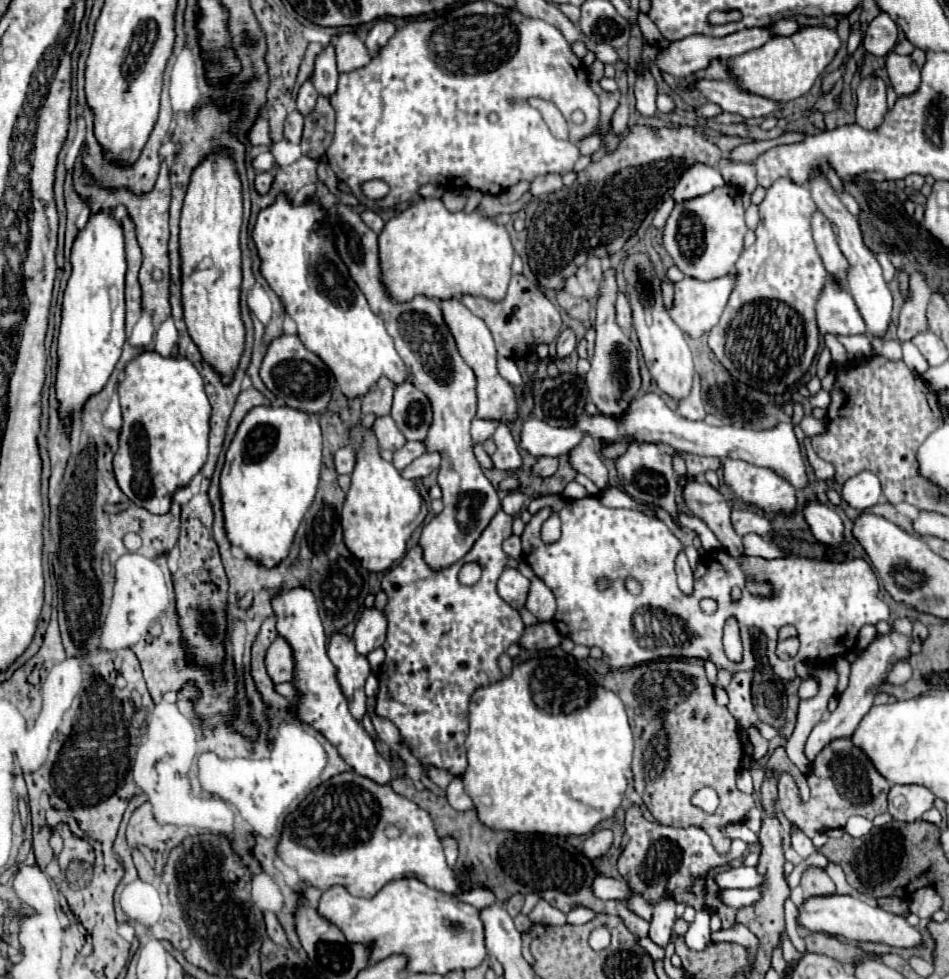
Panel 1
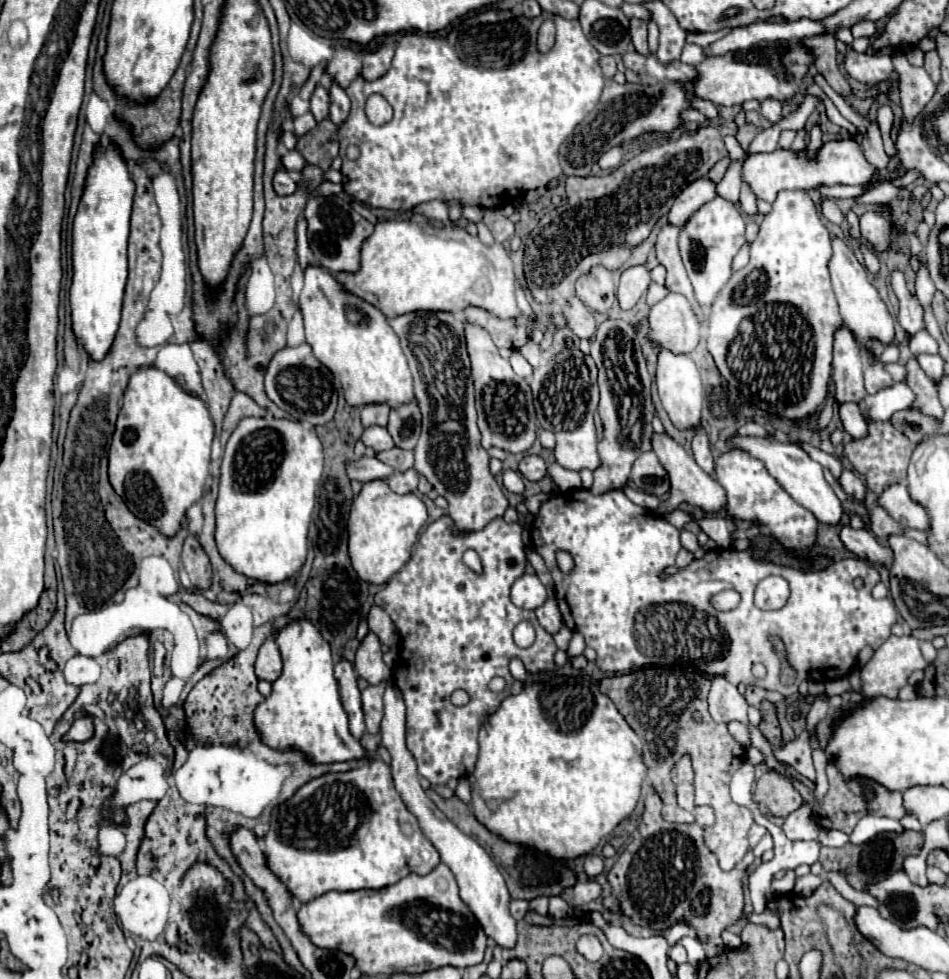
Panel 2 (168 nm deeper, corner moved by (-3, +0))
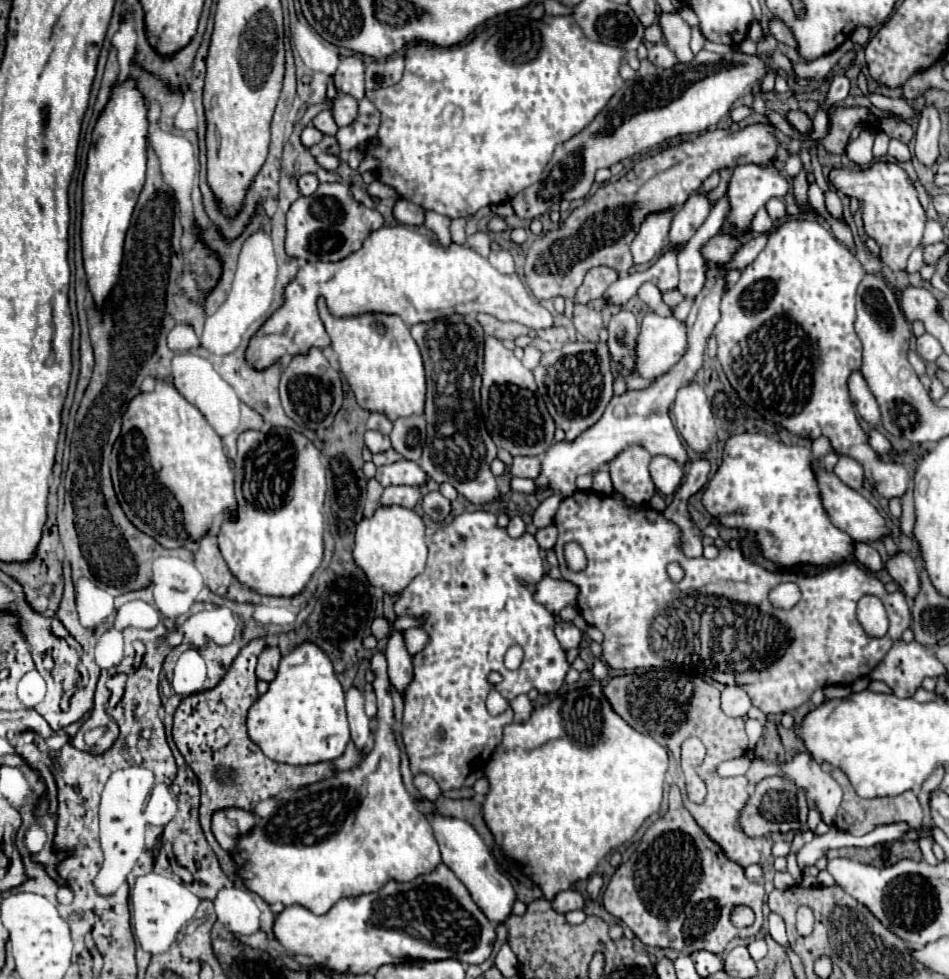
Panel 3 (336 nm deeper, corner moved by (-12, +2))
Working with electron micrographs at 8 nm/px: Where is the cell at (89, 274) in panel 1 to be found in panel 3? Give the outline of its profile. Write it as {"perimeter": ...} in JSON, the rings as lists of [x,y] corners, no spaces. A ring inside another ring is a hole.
{"perimeter":[[[125,81],[115,85],[109,105],[95,123],[83,179],[83,265],[95,305],[103,305],[103,301],[111,297],[111,289],[115,289],[115,281],[119,281],[125,235],[131,225],[135,201],[145,185],[147,125],[147,105],[143,95],[135,89],[135,83]]]}

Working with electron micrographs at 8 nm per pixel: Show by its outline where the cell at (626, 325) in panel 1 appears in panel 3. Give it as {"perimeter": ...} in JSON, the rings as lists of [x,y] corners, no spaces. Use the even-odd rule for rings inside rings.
{"perimeter":[[[673,209],[665,211],[665,213],[649,215],[643,221],[641,231],[637,233],[637,237],[635,237],[633,245],[631,245],[631,253],[633,253],[633,263],[635,265],[649,263],[663,249],[667,233],[669,233],[671,217],[673,217]]]}

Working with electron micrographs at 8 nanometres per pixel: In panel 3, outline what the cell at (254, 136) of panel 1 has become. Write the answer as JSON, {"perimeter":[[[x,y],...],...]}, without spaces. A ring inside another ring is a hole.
{"perimeter":[[[311,123],[303,129],[303,133],[301,133],[301,143],[305,145],[305,147],[313,147],[315,143],[319,143],[319,139],[323,137],[323,133],[319,133]]]}

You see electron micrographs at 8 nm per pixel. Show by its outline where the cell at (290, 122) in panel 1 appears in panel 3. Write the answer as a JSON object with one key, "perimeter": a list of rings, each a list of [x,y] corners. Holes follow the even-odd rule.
{"perimeter":[[[323,109],[313,121],[311,121],[313,125],[315,125],[315,129],[319,129],[321,133],[325,133],[325,135],[335,135],[337,133],[337,125],[335,125],[335,121],[333,121],[333,115],[331,115],[331,111],[329,109]]]}

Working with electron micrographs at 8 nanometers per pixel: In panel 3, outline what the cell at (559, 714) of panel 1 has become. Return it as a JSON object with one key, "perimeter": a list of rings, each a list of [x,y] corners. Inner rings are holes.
{"perimeter":[[[593,681],[591,685],[573,689],[573,695],[555,695],[547,705],[533,709],[527,721],[505,725],[503,741],[495,747],[485,765],[489,793],[483,803],[483,817],[505,857],[523,863],[523,873],[543,889],[547,901],[553,901],[557,893],[567,891],[575,881],[589,879],[599,861],[629,841],[643,821],[659,809],[665,771],[667,751],[651,737],[627,725],[627,721],[611,709],[607,697],[603,697],[601,685]],[[561,739],[567,739],[579,747],[579,751],[555,749],[553,745]],[[543,745],[549,745],[549,749],[537,757]]]}

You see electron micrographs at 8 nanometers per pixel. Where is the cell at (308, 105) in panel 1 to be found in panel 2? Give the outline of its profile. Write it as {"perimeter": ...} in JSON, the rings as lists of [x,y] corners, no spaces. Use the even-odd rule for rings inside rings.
{"perimeter":[[[316,85],[312,99],[310,99],[310,105],[312,105],[310,111],[316,117],[316,121],[324,121],[330,115],[330,93],[328,93],[328,89],[322,85]]]}

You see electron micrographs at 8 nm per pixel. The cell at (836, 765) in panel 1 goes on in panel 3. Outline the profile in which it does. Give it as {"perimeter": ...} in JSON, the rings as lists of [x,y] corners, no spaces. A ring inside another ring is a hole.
{"perimeter":[[[827,763],[823,765],[823,769],[827,769],[827,773],[831,773],[831,777],[833,777],[833,779],[841,785],[841,789],[843,789],[843,803],[841,803],[841,807],[839,807],[839,813],[837,813],[837,819],[835,819],[835,827],[839,827],[839,829],[843,829],[843,831],[849,831],[849,833],[853,833],[853,835],[865,835],[865,833],[869,833],[869,831],[871,831],[875,825],[879,825],[879,823],[907,821],[911,827],[919,827],[919,825],[921,825],[923,813],[921,813],[917,795],[915,795],[913,791],[905,791],[905,793],[895,795],[895,797],[863,799],[863,797],[859,797],[859,795],[853,791],[853,787],[851,787],[851,783],[849,783],[849,779],[847,779],[847,775],[845,775],[843,771],[839,771],[839,769],[835,769],[835,767],[827,765]]]}

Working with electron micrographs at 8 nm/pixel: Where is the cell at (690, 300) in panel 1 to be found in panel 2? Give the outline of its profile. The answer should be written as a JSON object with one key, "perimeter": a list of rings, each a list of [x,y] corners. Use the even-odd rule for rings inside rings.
{"perimeter":[[[670,293],[650,309],[648,339],[656,349],[690,353],[700,343],[700,321],[684,295]]]}

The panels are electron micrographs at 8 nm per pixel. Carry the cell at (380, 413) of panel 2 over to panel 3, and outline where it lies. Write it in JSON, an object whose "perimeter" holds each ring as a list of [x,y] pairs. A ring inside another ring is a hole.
{"perimeter":[[[371,413],[369,421],[367,421],[367,429],[375,429],[375,431],[381,431],[381,433],[391,433],[391,427],[393,423],[383,415],[383,413]]]}

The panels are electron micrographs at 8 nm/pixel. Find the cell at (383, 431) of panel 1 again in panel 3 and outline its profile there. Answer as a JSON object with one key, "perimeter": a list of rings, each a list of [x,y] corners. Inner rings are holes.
{"perimeter":[[[367,431],[365,445],[371,449],[371,453],[381,453],[381,451],[391,449],[391,439],[389,439],[389,435],[383,435],[379,431]]]}

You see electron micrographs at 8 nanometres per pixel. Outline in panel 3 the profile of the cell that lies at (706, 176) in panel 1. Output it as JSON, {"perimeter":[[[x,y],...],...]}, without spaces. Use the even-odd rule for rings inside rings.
{"perimeter":[[[693,193],[675,213],[673,221],[671,221],[671,231],[669,231],[669,241],[671,243],[685,243],[689,241],[695,231],[705,223],[705,219],[709,217],[711,211],[711,201],[707,197],[707,193]]]}

